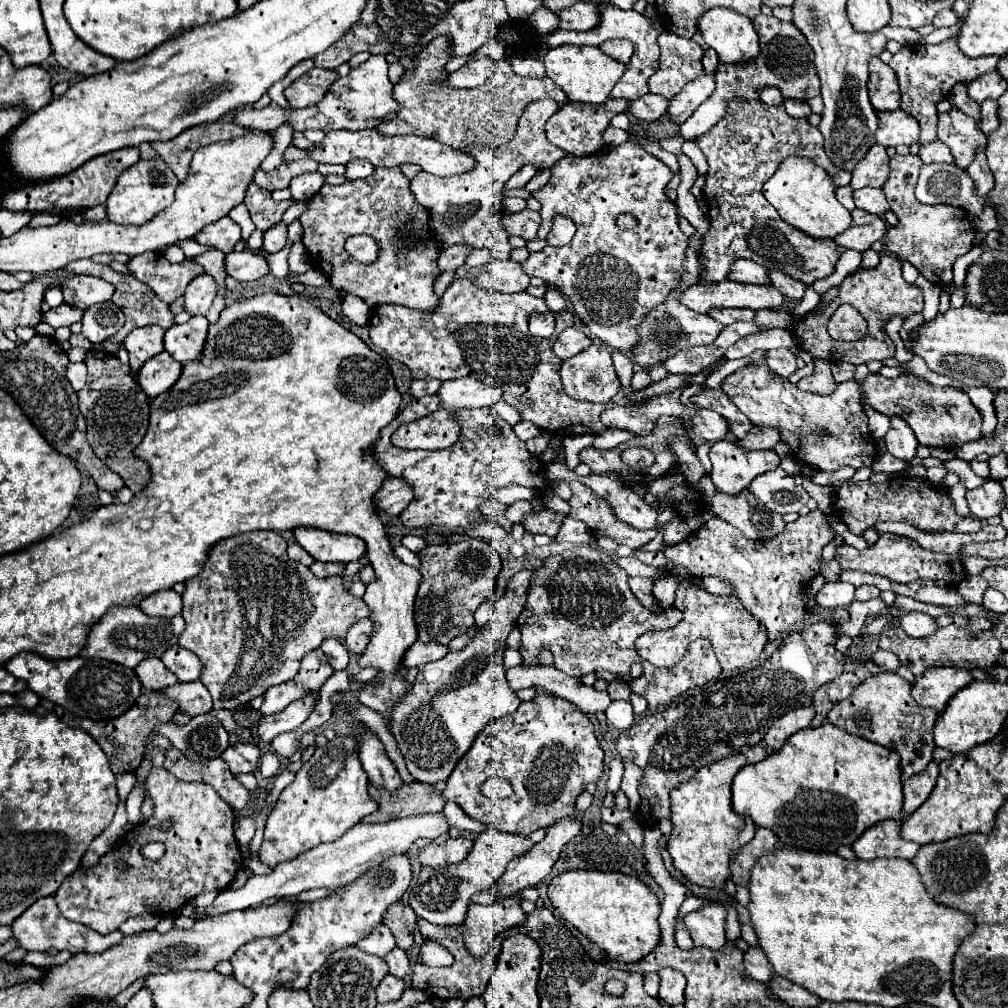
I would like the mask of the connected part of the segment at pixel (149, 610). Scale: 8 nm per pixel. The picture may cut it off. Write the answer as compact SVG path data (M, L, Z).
M173 589L153 593L151 597L143 599L139 607L151 617L173 617L181 613L181 595L177 595Z

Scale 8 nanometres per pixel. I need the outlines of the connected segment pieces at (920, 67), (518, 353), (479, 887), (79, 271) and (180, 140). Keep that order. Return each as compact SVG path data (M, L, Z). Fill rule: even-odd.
M947 39L937 45L915 43L915 45L903 47L899 53L893 55L889 67L897 73L897 81L901 89L901 109L919 121L921 125L919 143L921 145L937 141L937 107L935 105L941 99L945 99L957 83L971 83L983 73L993 73L997 61L999 61L997 55L979 57L979 59L967 57L959 49L957 39Z
M453 279L453 283L447 287L445 295L439 299L439 305L433 311L417 311L409 309L403 305L379 305L371 309L369 317L369 333L371 341L375 347L383 349L389 357L395 361L407 365L411 369L413 379L457 379L457 377L475 377L479 381L485 381L489 385L495 385L503 391L503 401L515 407L525 421L535 423L539 429L549 429L549 433L567 437L567 435L597 435L603 433L607 427L601 423L599 413L603 411L603 405L597 403L585 403L585 401L575 401L567 397L561 377L559 377L559 367L561 361L553 353L553 343L557 333L561 333L567 327L573 327L573 315L571 313L557 313L555 315L555 335L549 339L535 337L529 333L529 317L535 313L547 313L547 303L545 299L535 299L529 293L515 293L515 295L505 295L505 293L493 293L477 287L471 279ZM525 395L533 401L533 407L525 407L519 403L519 397Z
M489 829L475 839L471 853L463 861L455 865L447 865L447 867L421 865L417 881L411 881L411 887L409 887L409 905L413 907L417 917L427 919L429 923L459 925L465 921L471 897L477 891L483 891L491 883L499 881L501 875L505 873L507 863L515 859L517 855L523 855L527 849L531 849L531 845L533 843L529 841L529 837Z
M83 259L83 261L75 261L71 265L65 267L67 273L75 273L75 275L91 275L91 277L101 277L105 281L109 281L113 287L115 287L115 293L113 293L113 303L125 313L125 325L107 341L111 343L121 343L129 331L133 331L135 327L147 327L147 325L159 325L163 329L171 329L175 325L175 315L171 313L169 305L159 301L155 297L155 293L151 293L151 289L147 289L147 285L143 285L141 281L137 281L133 275L121 275L117 271L113 271L111 267L105 267L105 265L99 265L95 263L93 259Z
M225 119L213 121L213 123L201 123L191 129L185 129L179 137L165 141L165 143L153 143L151 147L157 151L157 155L163 155L165 161L175 169L175 175L179 181L185 181L191 165L193 153L209 143L223 141L223 139L235 139L243 137L245 129L225 129Z

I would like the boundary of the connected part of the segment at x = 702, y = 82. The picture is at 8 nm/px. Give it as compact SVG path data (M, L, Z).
M701 75L693 83L685 85L683 91L671 99L671 105L667 109L669 121L675 125L683 125L685 119L689 119L691 113L713 93L713 89L715 89L713 75Z

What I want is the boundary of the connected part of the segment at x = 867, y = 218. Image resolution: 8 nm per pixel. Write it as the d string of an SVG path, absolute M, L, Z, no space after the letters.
M855 209L851 217L853 217L851 227L835 239L835 243L845 249L867 251L875 241L879 241L887 233L887 223L879 215Z

